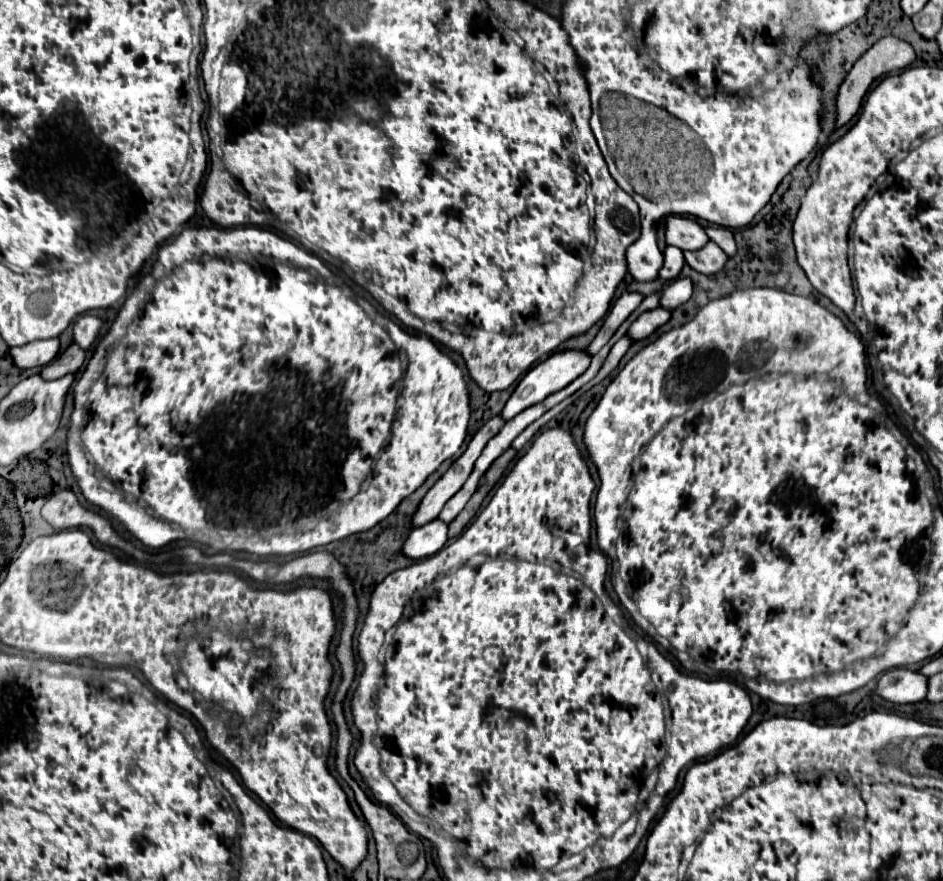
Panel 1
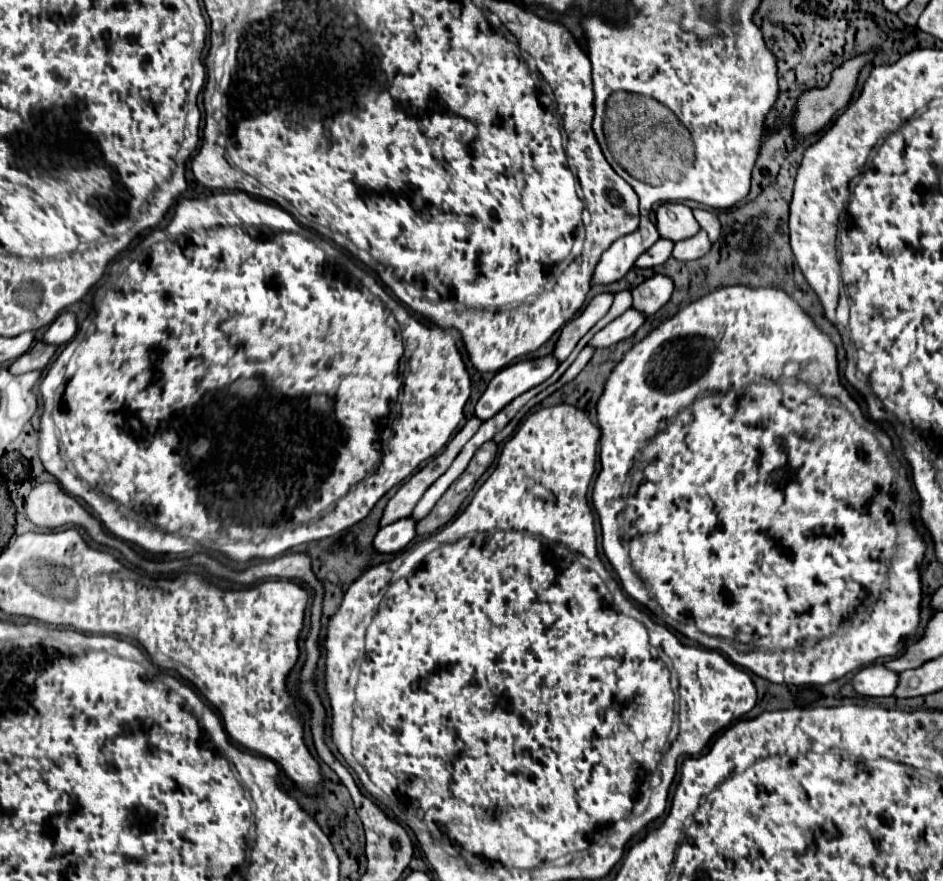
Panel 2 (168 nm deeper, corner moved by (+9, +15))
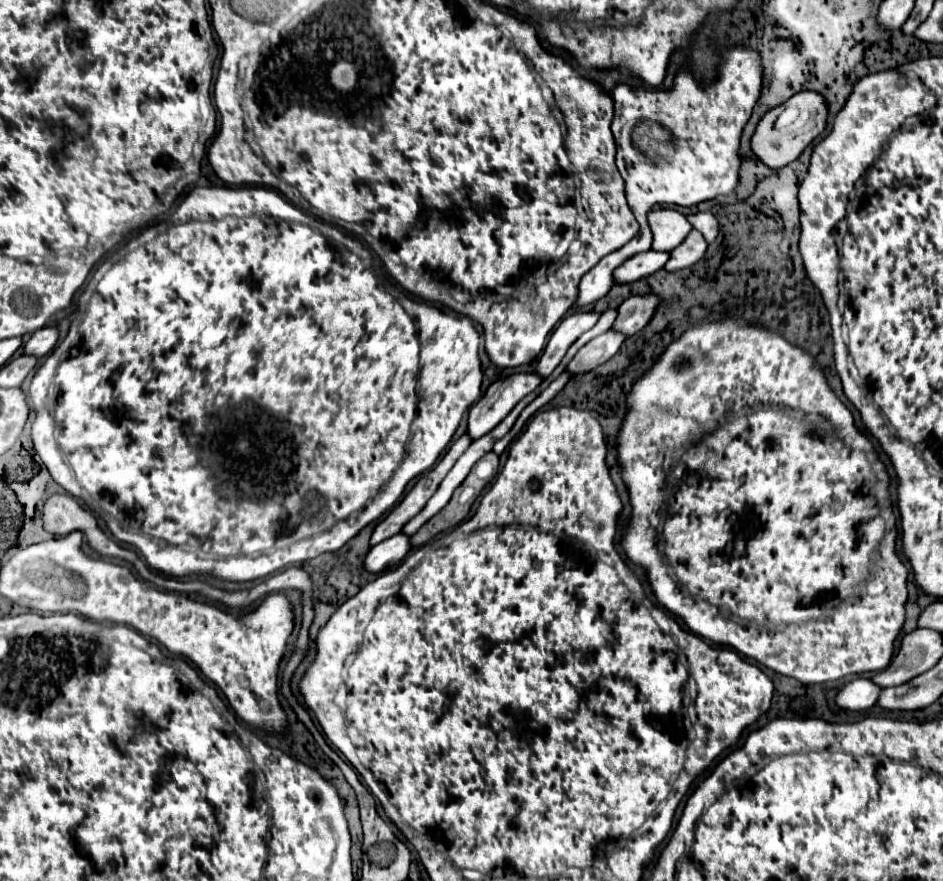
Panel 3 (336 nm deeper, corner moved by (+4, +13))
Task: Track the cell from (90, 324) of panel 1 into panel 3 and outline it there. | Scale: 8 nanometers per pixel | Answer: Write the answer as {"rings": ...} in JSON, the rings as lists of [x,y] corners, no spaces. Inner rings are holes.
{"rings":[[[44,327],[44,329],[36,331],[32,335],[32,339],[24,345],[24,353],[46,357],[48,353],[52,353],[56,343],[58,343],[58,329],[56,327]]]}

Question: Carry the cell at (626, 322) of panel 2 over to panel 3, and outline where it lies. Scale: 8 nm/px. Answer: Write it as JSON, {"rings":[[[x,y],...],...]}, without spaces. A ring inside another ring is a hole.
{"rings":[[[614,329],[598,335],[596,339],[592,339],[590,343],[586,343],[586,345],[576,353],[576,357],[568,363],[566,371],[570,371],[572,375],[592,371],[592,369],[598,367],[600,363],[608,361],[608,359],[620,349],[620,345],[622,345],[624,341],[626,341],[626,335],[616,333]]]}

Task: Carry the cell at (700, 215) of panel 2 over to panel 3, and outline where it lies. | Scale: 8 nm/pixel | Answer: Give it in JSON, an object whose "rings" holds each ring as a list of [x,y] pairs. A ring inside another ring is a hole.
{"rings":[[[694,213],[688,215],[688,221],[698,229],[708,243],[712,243],[718,237],[718,219],[712,213]]]}

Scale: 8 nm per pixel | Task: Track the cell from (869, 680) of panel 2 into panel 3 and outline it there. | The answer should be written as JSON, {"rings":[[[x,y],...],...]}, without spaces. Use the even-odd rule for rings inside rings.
{"rings":[[[858,677],[850,681],[838,695],[836,703],[840,709],[850,709],[850,711],[866,711],[872,705],[876,705],[878,695],[882,693],[880,687],[876,687],[874,681]]]}

